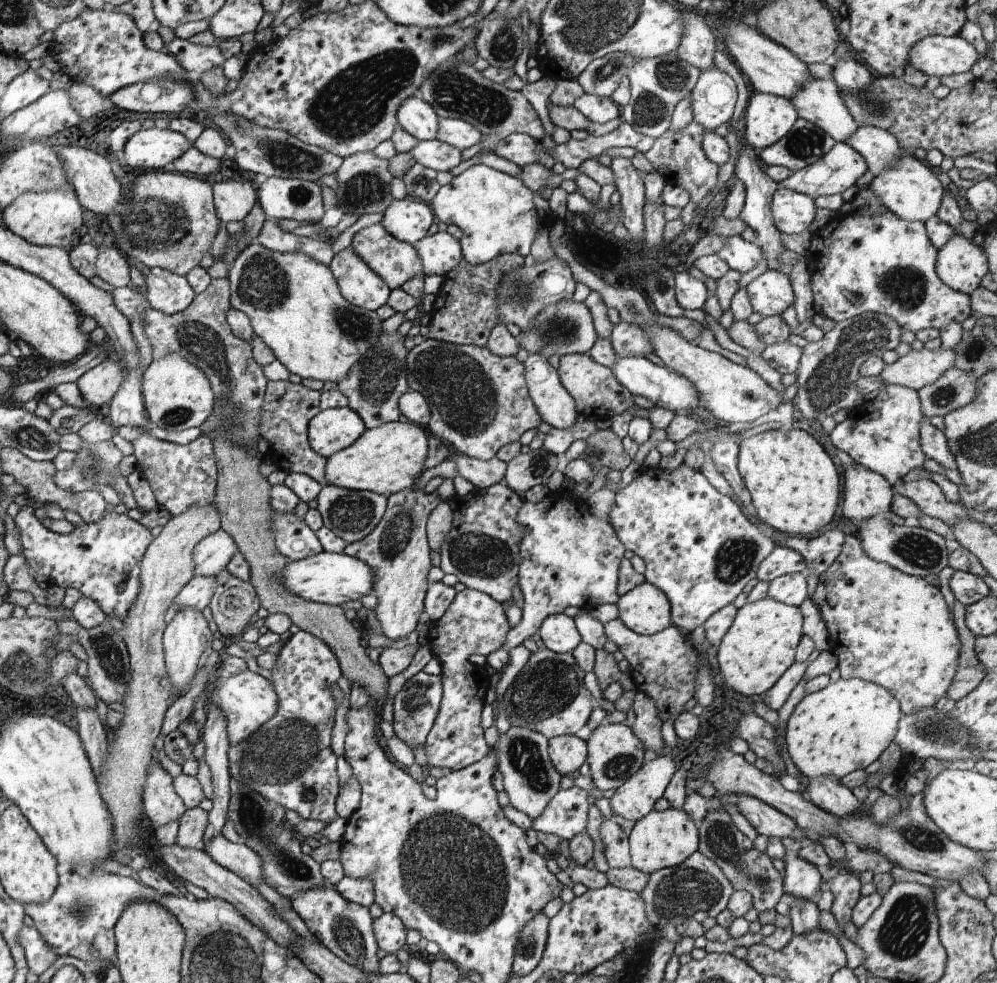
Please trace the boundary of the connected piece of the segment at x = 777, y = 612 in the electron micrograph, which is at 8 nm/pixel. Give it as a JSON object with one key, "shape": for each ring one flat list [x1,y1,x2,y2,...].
{"shape":[[768,596,739,608,732,626,717,647,718,668,726,684,741,695,764,696,795,663,796,647,804,635,802,626,800,607]]}

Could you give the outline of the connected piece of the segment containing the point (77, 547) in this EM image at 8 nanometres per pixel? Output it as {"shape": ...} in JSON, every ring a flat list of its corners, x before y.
{"shape":[[30,505,21,508,22,512,18,513,13,519,15,526,20,530,19,539,23,544,23,554,27,563,36,574,47,576,52,582,62,588,77,588,82,592,84,597,92,597,102,607,107,616,116,616,123,621,130,609,133,609,137,596,141,592,141,574,138,560,144,560,148,548,153,544,152,534,146,526,140,521,134,521,128,517,126,512,122,516,113,510,114,506,108,505,107,512,99,521,86,523,83,526,75,526,72,534,64,535,55,533,49,528,44,527,40,519,34,515,34,509]]}

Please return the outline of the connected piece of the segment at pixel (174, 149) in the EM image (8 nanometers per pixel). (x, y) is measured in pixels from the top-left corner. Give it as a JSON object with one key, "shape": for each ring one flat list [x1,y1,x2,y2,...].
{"shape":[[152,127,142,128,133,134,123,152,126,156,126,164,130,168,136,168,136,173,138,173,160,170,168,162,176,161,193,146,194,142,181,132,170,128]]}

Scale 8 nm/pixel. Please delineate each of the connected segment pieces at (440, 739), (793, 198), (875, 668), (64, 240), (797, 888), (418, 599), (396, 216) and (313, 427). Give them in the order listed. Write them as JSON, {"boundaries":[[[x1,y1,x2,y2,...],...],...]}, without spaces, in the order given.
{"boundaries":[[[468,588,457,593,448,610,431,623,428,645,441,664,443,697,424,746,429,765,457,771,483,759,491,751,480,725,484,702,491,697,490,677,481,659,501,648,510,629,501,602]],[[777,187,771,200,771,213,778,230,786,234,800,234,816,218,814,199,807,194]],[[848,534,840,554,818,577,810,599,825,622,829,632,829,650,839,660,842,679,862,679,883,686,898,700,903,716,934,707,942,696,946,696,958,670,961,642,955,618,940,589,922,577,872,560,864,552,859,538]],[[54,189,45,191,30,191,21,194,12,205,3,210,6,228,20,238,35,245,60,247,70,251,79,244,80,228,82,228,82,206,78,202,73,189]],[[790,858,785,862,783,872,783,890,792,896,812,899,824,887,818,867,804,858]],[[416,478,408,488,387,497,385,513,376,528,362,540,348,543,343,550,347,555,364,561,373,570,373,590,375,587,379,600,375,615,384,635,394,640,415,630,424,611,425,594,430,586,429,572,433,567,426,538,426,522,432,510,443,501,437,491,427,494,424,487,416,489,414,485,418,481,419,478]],[[408,198,393,200,381,220,386,232,411,245,422,240,428,234,428,228,436,221,430,206]],[[349,406,326,409,309,422,309,443,315,453,328,458,350,446,366,429,360,415]]]}

